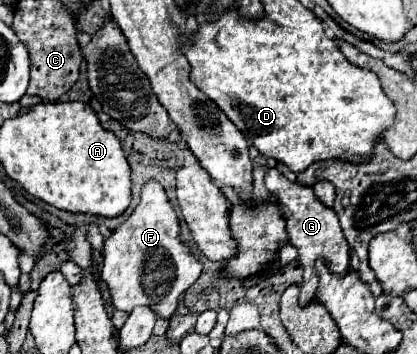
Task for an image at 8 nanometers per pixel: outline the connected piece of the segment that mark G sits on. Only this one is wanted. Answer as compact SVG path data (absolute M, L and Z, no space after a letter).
M268 169L264 177L266 189L272 193L272 197L278 201L278 209L286 219L286 233L288 243L292 243L298 249L298 261L304 267L304 281L300 285L300 305L308 305L314 299L316 287L318 287L318 275L316 275L316 259L322 259L330 271L344 275L350 267L350 245L342 235L338 217L332 207L324 207L308 185L292 183L288 181L278 169Z

